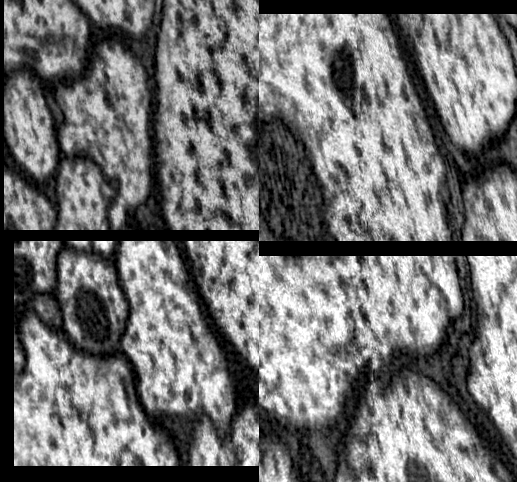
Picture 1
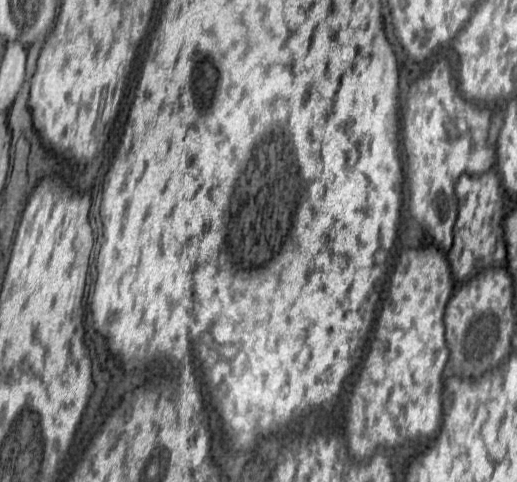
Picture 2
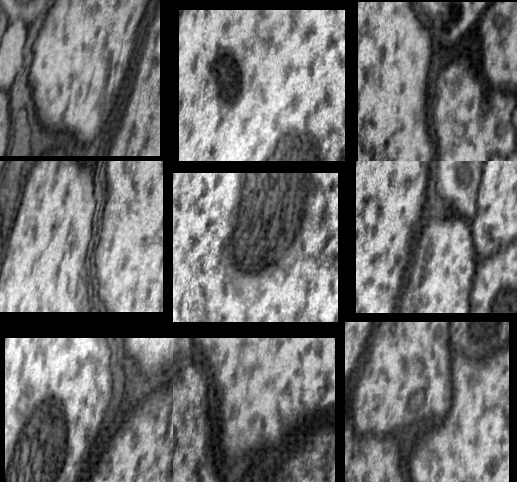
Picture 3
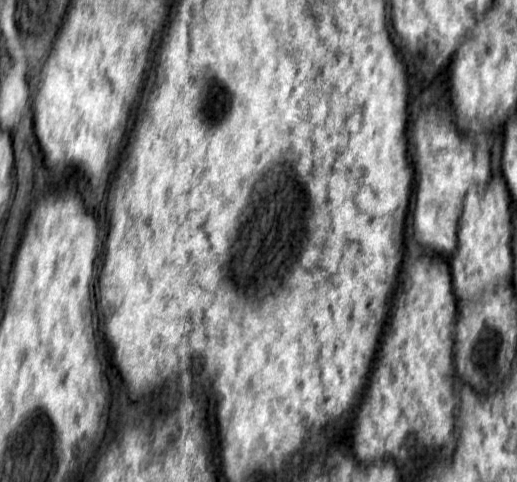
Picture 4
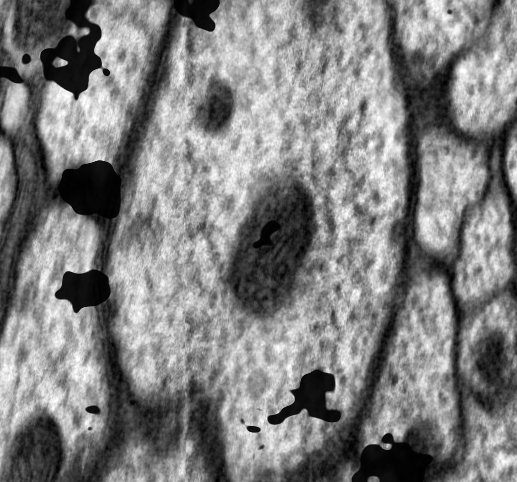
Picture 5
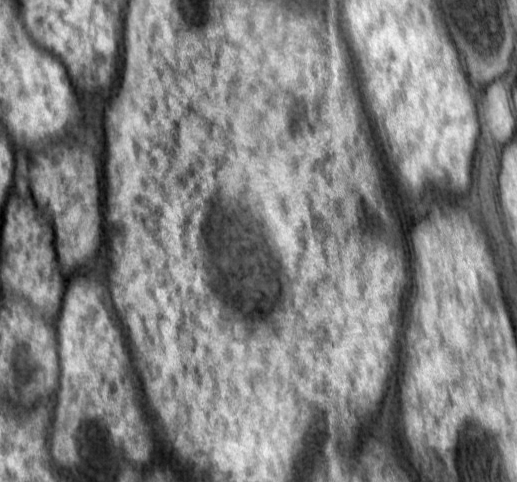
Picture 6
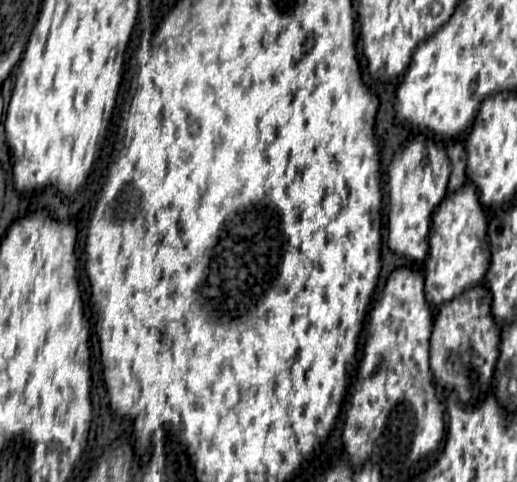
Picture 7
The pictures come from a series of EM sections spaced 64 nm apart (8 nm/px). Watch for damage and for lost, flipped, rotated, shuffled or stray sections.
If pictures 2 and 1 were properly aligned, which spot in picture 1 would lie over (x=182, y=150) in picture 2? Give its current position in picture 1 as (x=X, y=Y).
(x=365, y=150)

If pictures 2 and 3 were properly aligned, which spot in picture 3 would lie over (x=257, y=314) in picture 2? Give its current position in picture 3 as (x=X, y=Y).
(x=260, y=300)

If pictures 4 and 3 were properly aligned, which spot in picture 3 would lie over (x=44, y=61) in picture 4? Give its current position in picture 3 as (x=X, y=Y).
(x=43, y=30)

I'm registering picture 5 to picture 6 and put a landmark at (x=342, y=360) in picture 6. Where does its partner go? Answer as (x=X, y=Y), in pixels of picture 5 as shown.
(x=174, y=360)

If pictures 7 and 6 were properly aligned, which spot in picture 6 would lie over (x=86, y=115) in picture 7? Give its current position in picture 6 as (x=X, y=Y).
(x=394, y=124)

